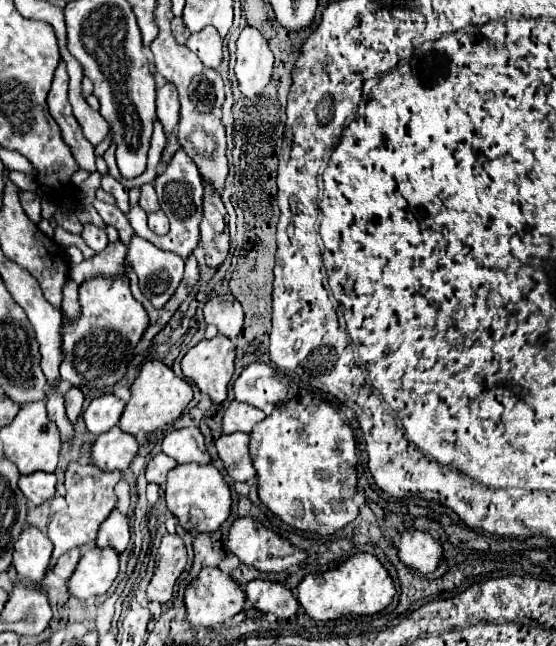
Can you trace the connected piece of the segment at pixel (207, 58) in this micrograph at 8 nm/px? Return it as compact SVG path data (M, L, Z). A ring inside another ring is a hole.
M206 26L200 32L192 34L186 46L202 60L206 68L218 68L222 62L222 38L214 26Z

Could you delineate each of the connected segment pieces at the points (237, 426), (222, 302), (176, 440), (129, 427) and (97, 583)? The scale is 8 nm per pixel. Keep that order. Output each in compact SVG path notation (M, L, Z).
M232 402L226 412L224 412L224 420L222 420L222 432L224 434L234 434L234 432L246 432L250 434L252 428L262 422L266 418L266 414L262 410L256 410L254 406L242 404L242 402Z
M232 294L210 298L204 306L204 320L206 324L214 324L218 332L226 338L236 340L242 330L244 312L240 302Z
M182 428L164 436L162 452L174 458L178 464L210 464L210 456L204 446L204 436L198 428Z
M148 360L146 364L142 364L138 378L130 386L130 392L132 392L132 396L126 402L126 408L122 412L122 418L120 418L118 426L132 436L148 434L148 432L154 432L154 430L174 422L184 412L188 402L192 400L190 384L186 380L178 378L172 372L172 368L168 368L160 360Z
M92 548L82 554L74 574L68 580L68 594L86 600L90 596L102 596L108 592L118 576L118 554L104 548Z

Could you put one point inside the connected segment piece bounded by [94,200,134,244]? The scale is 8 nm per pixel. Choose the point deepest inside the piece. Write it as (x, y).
(111, 214)

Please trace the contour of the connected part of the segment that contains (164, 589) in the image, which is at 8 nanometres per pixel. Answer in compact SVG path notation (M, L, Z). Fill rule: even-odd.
M166 534L156 554L154 576L146 588L148 600L166 604L172 598L174 584L186 566L186 548L180 536Z

